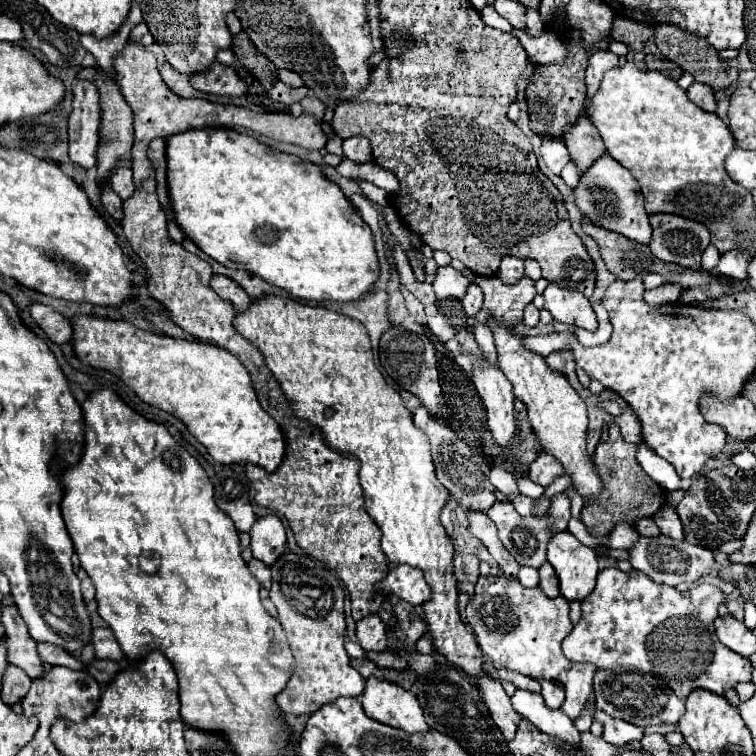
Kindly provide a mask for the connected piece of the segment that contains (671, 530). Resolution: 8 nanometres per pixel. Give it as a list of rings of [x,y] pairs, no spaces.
[[[663,506],[663,510],[659,510],[659,514],[655,514],[655,524],[661,530],[661,534],[675,538],[675,540],[683,540],[683,524],[677,516],[677,510],[671,506]]]

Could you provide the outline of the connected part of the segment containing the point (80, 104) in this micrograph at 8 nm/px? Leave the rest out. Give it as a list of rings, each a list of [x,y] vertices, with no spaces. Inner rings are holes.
[[[89,80],[73,82],[73,112],[69,116],[69,158],[77,166],[95,168],[95,150],[99,144],[99,92]]]

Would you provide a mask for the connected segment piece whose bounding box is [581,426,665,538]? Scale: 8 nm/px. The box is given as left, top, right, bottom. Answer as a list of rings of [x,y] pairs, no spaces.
[[[611,426],[609,438],[605,442],[599,442],[595,450],[593,464],[603,480],[603,492],[595,498],[585,498],[585,504],[581,508],[581,522],[597,538],[607,536],[619,520],[635,524],[639,518],[653,516],[665,504],[665,490],[657,482],[653,482],[635,462],[635,448],[637,444],[627,444],[621,438],[619,428]]]

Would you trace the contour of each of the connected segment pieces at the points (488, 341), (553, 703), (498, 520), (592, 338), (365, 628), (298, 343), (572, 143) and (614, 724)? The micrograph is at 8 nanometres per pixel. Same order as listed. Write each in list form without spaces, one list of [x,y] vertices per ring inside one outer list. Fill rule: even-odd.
[[[475,326],[475,340],[479,342],[483,354],[487,354],[487,358],[491,358],[491,362],[495,362],[497,366],[497,350],[495,350],[495,340],[491,330],[487,326]]]
[[[540,680],[541,684],[541,695],[545,704],[555,710],[559,709],[565,699],[565,690],[559,684],[554,684],[555,682]]]
[[[557,494],[553,498],[551,508],[549,508],[549,518],[519,516],[519,512],[515,510],[515,506],[511,502],[495,502],[495,506],[491,506],[491,510],[487,512],[487,516],[495,522],[503,546],[515,556],[515,560],[521,566],[539,568],[543,564],[543,560],[547,560],[545,552],[547,552],[547,540],[549,540],[549,536],[555,534],[555,532],[559,532],[559,530],[567,530],[567,522],[571,518],[569,506],[571,506],[569,498],[565,494]]]
[[[595,302],[593,304],[593,310],[597,314],[597,322],[599,322],[599,328],[597,332],[587,332],[583,328],[575,328],[573,334],[579,342],[583,342],[583,346],[599,346],[599,344],[605,344],[611,336],[611,322],[609,322],[609,316],[607,316],[607,310],[601,302]]]
[[[367,614],[357,622],[357,640],[365,652],[383,652],[387,648],[387,626],[377,614]]]
[[[265,296],[255,300],[247,314],[235,316],[235,328],[261,350],[295,416],[319,428],[329,448],[359,460],[365,508],[383,532],[383,552],[393,564],[409,564],[423,570],[433,590],[431,598],[423,604],[423,620],[433,648],[475,682],[497,728],[505,740],[513,740],[521,716],[513,710],[501,682],[487,674],[487,660],[459,616],[459,590],[453,576],[455,550],[439,520],[451,496],[435,478],[427,436],[413,426],[411,412],[405,408],[399,392],[377,370],[365,326],[321,306]]]
[[[585,114],[579,116],[579,122],[575,126],[565,128],[565,140],[567,150],[571,152],[571,162],[575,162],[579,176],[583,176],[587,168],[605,154],[605,146]]]
[[[595,710],[595,720],[603,724],[603,740],[615,746],[623,746],[635,740],[643,738],[643,728],[623,722],[623,720],[615,720],[611,716],[607,716],[603,710]]]

